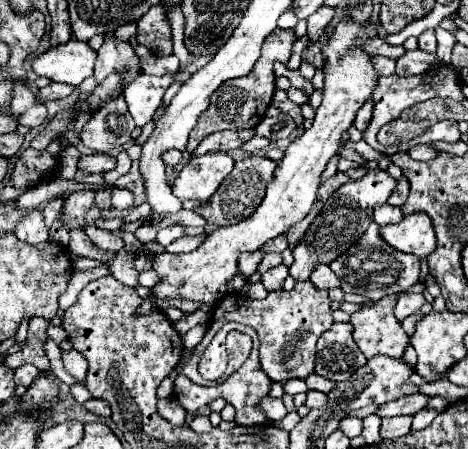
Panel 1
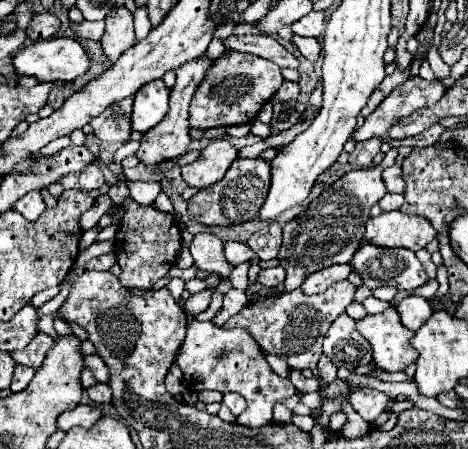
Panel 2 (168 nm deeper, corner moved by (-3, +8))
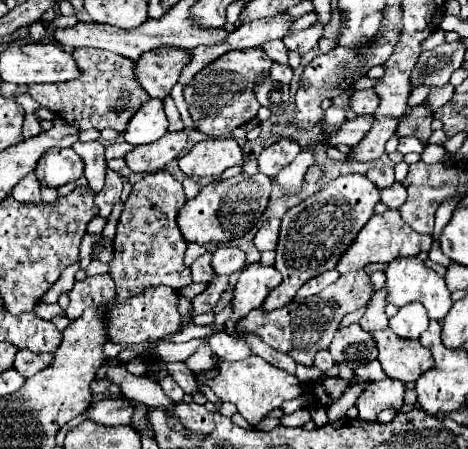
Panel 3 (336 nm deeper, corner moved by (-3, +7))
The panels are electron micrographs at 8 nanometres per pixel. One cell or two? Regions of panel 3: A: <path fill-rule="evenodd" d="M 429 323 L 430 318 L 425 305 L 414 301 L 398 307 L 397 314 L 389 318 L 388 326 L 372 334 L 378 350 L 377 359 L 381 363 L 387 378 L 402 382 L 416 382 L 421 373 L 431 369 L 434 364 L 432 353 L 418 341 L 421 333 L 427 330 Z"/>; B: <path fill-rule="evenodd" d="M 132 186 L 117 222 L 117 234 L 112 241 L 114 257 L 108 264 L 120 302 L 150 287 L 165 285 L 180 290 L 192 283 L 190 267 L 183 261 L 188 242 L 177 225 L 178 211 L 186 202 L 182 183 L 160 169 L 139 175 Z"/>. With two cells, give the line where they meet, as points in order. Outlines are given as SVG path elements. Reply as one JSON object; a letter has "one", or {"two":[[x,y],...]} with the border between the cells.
{"A":{"two":[[387,326],[399,336],[415,338],[417,340]]},"B":"one"}

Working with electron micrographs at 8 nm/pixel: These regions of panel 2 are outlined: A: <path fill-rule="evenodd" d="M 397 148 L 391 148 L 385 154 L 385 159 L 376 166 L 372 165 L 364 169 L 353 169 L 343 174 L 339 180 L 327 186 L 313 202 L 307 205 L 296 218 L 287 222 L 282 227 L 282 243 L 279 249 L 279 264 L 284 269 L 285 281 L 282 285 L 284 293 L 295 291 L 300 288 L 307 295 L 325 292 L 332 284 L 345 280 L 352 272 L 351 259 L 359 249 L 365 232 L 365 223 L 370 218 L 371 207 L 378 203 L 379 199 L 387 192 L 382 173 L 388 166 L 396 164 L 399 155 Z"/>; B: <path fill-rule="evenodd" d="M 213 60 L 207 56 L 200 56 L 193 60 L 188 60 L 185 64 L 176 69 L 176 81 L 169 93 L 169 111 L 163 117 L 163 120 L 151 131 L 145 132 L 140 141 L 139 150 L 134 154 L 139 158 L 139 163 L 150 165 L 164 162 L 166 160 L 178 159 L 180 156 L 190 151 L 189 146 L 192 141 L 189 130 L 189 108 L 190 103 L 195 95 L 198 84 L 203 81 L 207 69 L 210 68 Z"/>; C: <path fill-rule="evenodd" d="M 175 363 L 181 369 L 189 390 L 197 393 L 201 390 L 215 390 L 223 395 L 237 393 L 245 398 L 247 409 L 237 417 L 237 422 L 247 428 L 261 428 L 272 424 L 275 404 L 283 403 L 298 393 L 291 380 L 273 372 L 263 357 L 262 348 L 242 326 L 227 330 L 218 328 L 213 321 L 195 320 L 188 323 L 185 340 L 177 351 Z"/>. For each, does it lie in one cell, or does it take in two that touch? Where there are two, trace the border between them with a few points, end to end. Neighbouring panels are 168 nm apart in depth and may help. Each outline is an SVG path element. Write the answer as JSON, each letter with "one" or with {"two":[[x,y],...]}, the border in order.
{"A":{"two":[[350,263],[323,267],[311,273],[302,282],[300,287]]},"B":"one","C":"one"}

